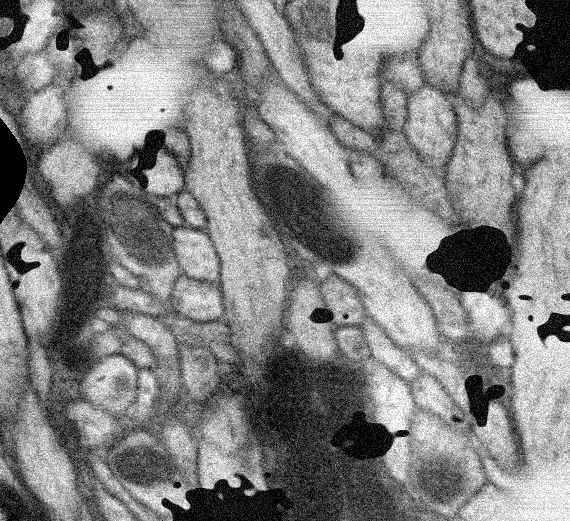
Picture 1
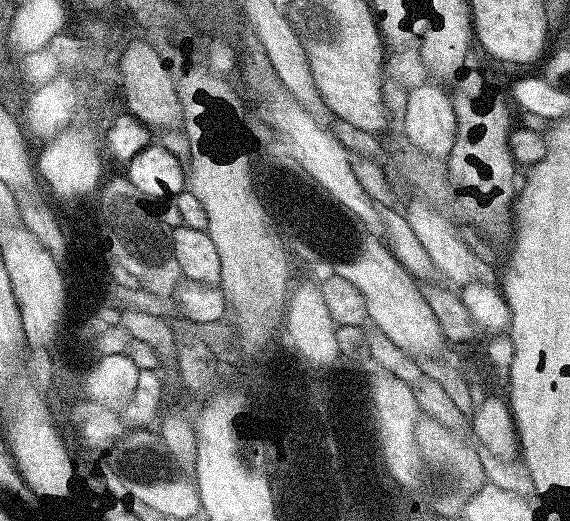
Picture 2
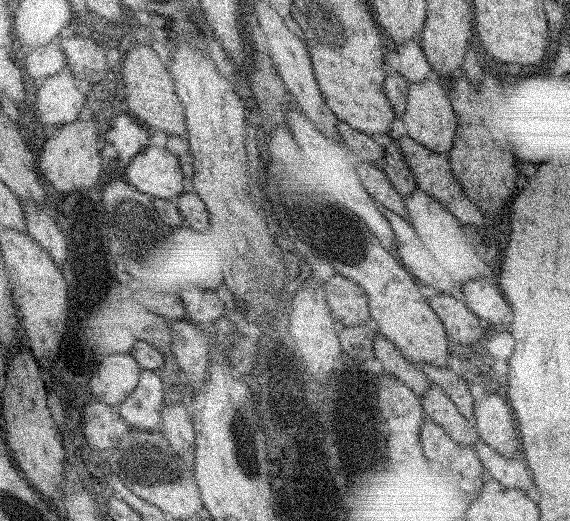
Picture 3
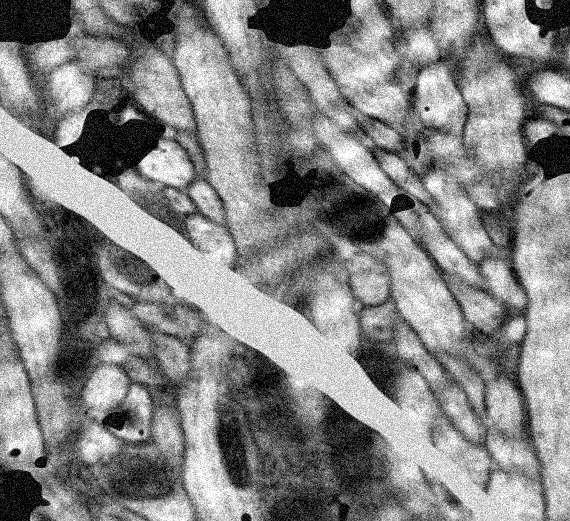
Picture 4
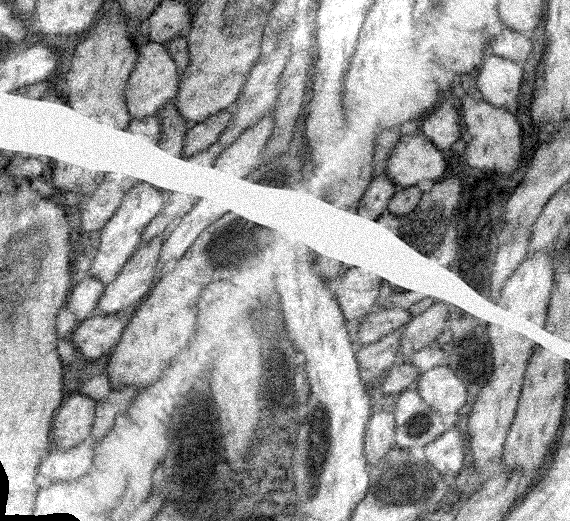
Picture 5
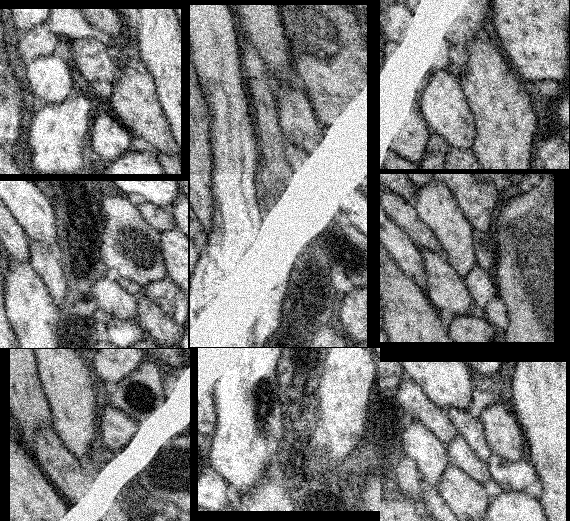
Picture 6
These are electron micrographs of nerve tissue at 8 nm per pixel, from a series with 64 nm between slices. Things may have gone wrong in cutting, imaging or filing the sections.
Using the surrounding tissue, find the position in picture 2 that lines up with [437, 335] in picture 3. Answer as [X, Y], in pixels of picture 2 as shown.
[437, 335]

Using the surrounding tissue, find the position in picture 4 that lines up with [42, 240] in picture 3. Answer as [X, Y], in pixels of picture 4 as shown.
[29, 255]

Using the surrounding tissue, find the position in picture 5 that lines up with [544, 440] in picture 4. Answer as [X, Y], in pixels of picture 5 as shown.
[33, 455]

